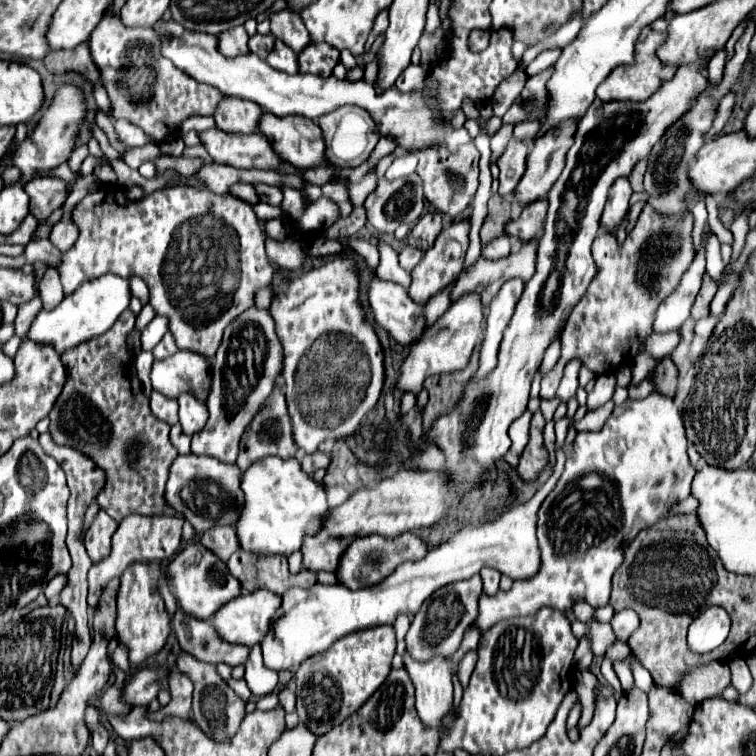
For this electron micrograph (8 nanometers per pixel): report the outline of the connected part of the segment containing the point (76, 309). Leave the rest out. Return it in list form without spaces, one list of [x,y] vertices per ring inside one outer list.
[[[110,272],[102,274],[98,278],[84,282],[78,288],[78,292],[66,296],[54,310],[50,312],[40,310],[40,314],[30,326],[28,336],[44,344],[54,344],[58,352],[64,352],[66,348],[72,348],[80,342],[86,342],[90,338],[104,334],[116,322],[116,318],[130,306],[130,298],[132,298],[132,292],[130,292],[128,280],[122,280],[120,276]]]

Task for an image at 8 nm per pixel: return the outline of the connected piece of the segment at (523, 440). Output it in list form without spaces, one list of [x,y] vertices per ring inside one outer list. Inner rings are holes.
[[[526,410],[512,426],[510,426],[510,438],[512,438],[512,446],[508,450],[508,454],[504,456],[506,462],[510,462],[512,468],[518,466],[520,454],[526,448],[528,440],[530,440],[530,420],[532,420],[532,412]]]

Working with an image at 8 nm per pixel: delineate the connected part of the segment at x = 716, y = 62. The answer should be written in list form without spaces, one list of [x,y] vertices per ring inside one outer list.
[[[719,50],[709,61],[707,65],[709,81],[711,84],[720,84],[723,76],[723,71],[725,67],[726,52],[724,50]]]

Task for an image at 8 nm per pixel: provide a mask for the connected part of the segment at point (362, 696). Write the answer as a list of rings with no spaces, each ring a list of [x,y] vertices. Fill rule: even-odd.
[[[376,626],[358,630],[336,640],[326,652],[304,660],[296,672],[296,710],[300,722],[316,736],[326,734],[350,714],[354,714],[388,678],[392,656],[396,650],[396,636],[392,626]]]

